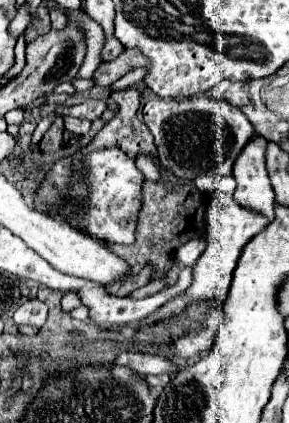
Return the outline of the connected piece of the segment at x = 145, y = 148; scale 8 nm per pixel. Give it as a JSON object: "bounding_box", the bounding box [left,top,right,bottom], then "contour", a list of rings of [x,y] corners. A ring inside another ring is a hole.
{"bounding_box":[82,88,158,162],"contour":[[[126,88],[126,90],[114,92],[112,100],[118,104],[120,112],[98,132],[98,136],[82,152],[92,150],[92,148],[120,146],[132,158],[144,152],[144,154],[150,154],[158,162],[154,138],[148,126],[136,118],[136,102],[142,100],[142,92],[138,88]]]}

